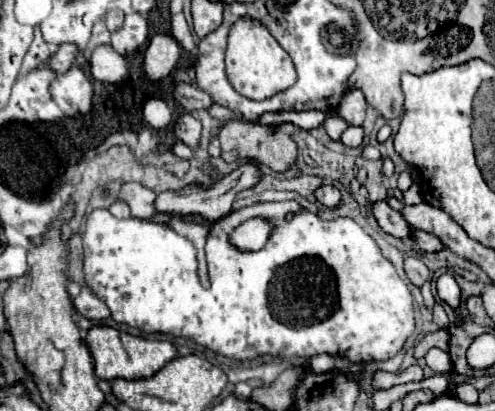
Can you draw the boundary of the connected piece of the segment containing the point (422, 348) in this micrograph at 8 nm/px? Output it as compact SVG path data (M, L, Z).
M440 329L436 333L428 333L414 349L415 359L423 358L432 347L438 347L444 351L448 351L448 331Z

